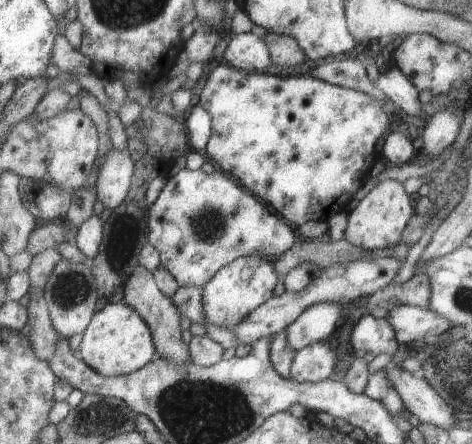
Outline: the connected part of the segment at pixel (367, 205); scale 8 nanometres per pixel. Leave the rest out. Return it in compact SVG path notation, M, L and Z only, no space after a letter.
M386 179L376 185L355 209L348 213L344 238L365 251L384 251L401 242L414 215L412 196L406 192L404 184Z

